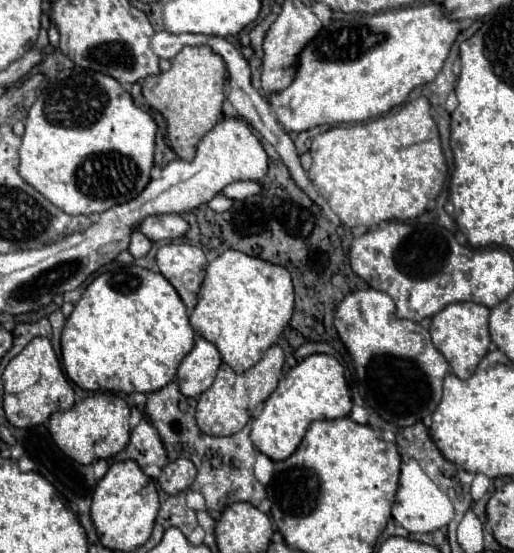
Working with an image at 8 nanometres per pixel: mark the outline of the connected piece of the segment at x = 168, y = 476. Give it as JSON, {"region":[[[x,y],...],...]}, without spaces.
{"region":[[[180,457],[180,459],[168,463],[168,465],[162,469],[162,475],[158,477],[158,483],[160,483],[160,487],[162,487],[166,493],[174,495],[174,493],[182,493],[184,489],[188,489],[188,487],[192,485],[194,477],[196,477],[196,467],[194,467],[194,463],[192,463],[190,459]]]}

